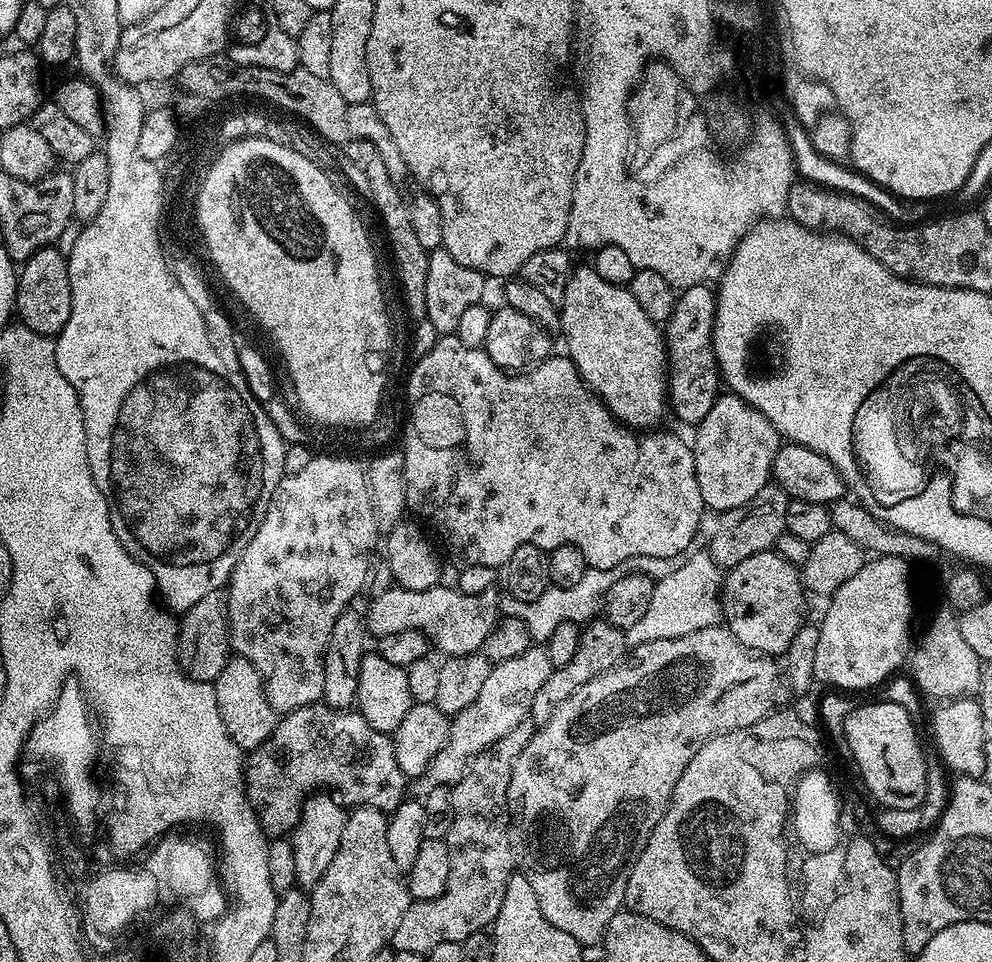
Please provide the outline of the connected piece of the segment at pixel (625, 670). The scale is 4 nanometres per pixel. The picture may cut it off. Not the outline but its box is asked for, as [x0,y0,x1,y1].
[508,627,776,893]

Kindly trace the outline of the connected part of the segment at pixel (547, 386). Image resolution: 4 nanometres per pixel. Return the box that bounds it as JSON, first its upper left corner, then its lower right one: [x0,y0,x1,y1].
[402,334,706,569]

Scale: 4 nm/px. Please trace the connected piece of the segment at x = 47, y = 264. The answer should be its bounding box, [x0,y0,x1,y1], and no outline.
[14,246,72,338]

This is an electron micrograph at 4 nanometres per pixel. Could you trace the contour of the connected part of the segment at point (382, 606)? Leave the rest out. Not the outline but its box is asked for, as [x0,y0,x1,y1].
[366,586,498,657]

